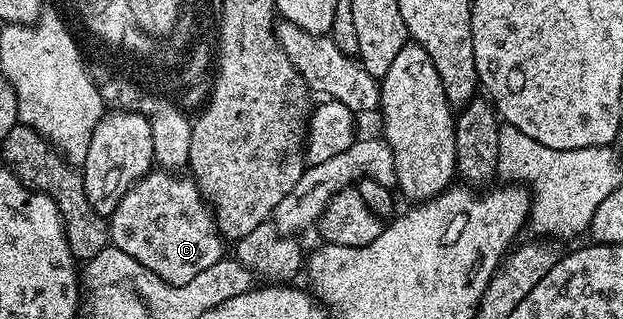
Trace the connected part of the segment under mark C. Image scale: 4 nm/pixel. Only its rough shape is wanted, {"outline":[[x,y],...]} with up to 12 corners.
{"outline":[[150,170],[111,246],[186,285],[226,255],[195,179]]}

